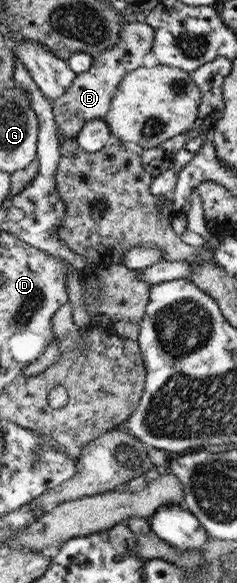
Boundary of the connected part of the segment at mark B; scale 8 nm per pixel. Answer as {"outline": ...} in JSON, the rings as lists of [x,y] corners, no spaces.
{"outline":[[[128,23],[122,28],[122,36],[112,48],[93,57],[92,66],[75,76],[70,88],[53,101],[55,123],[61,139],[72,140],[80,132],[86,121],[104,119],[110,110],[111,100],[122,79],[133,70],[143,66],[144,56],[152,48],[154,29],[145,23]]]}

